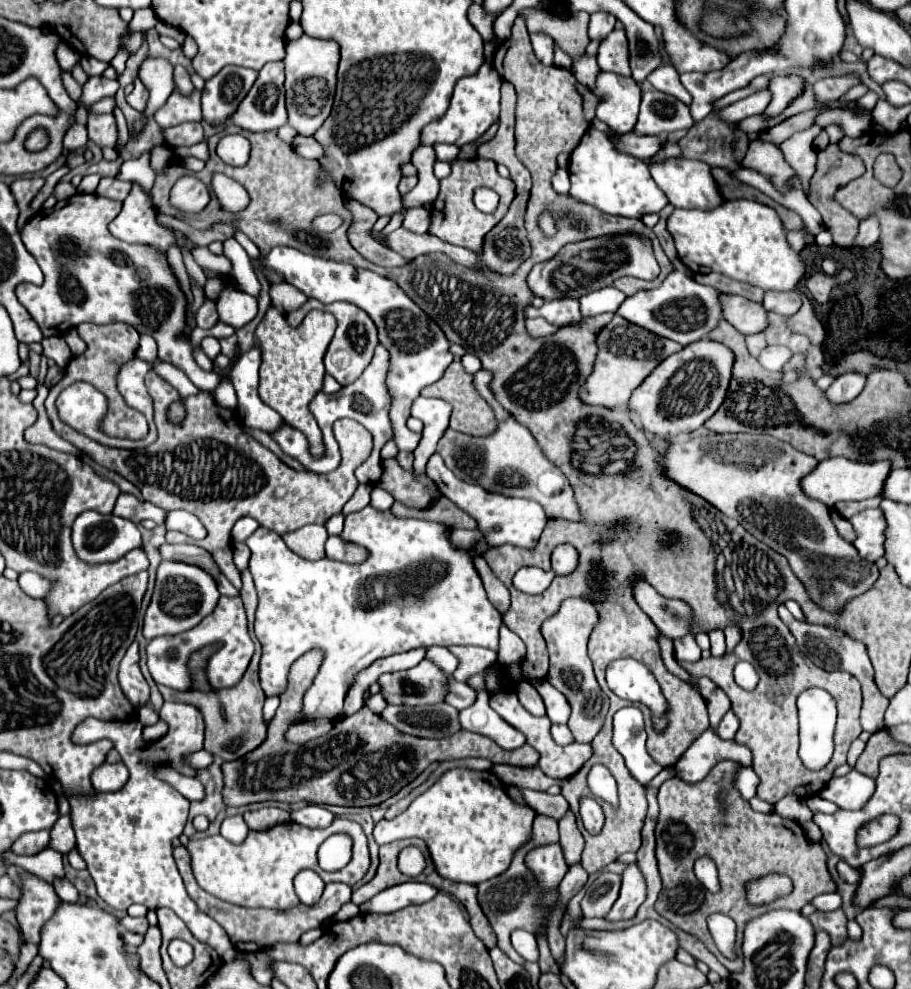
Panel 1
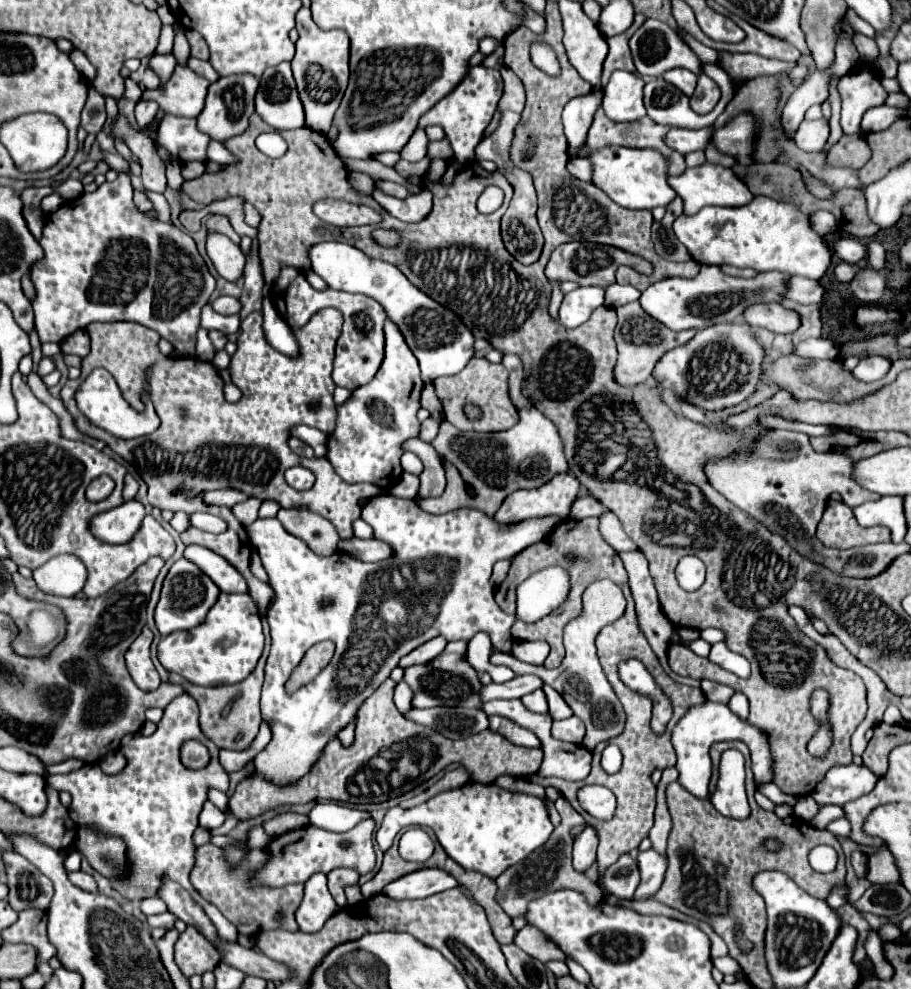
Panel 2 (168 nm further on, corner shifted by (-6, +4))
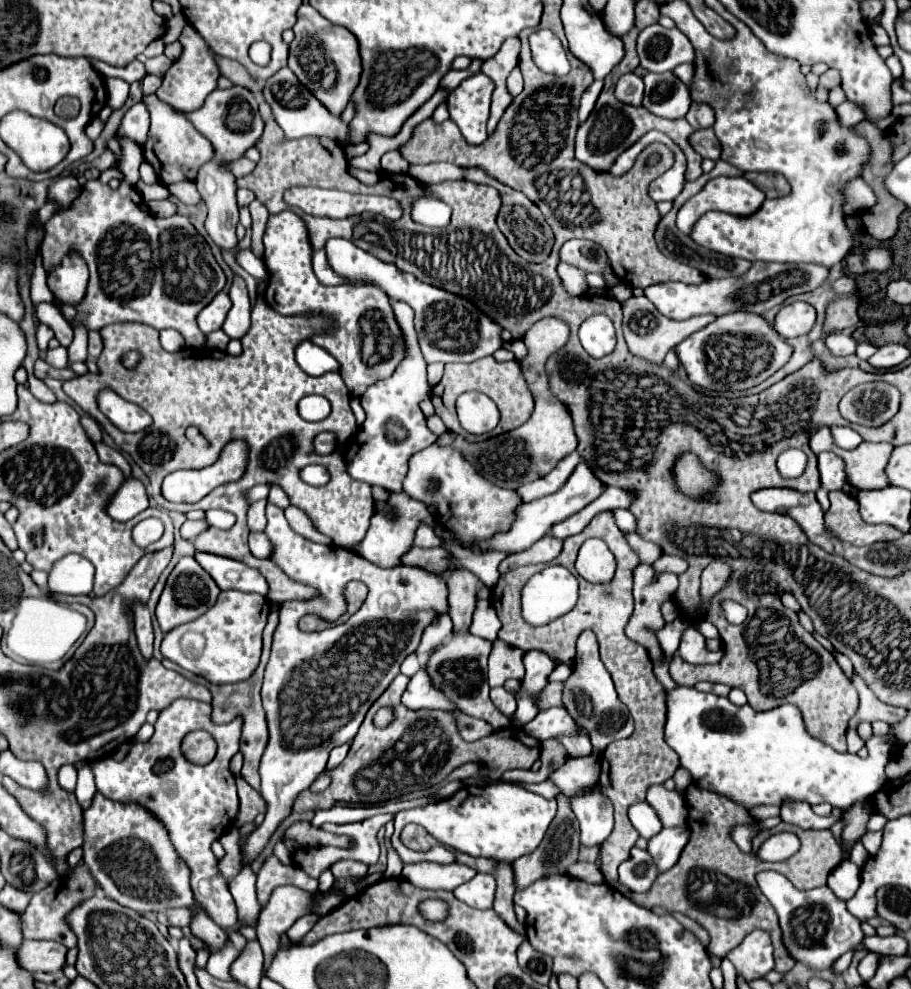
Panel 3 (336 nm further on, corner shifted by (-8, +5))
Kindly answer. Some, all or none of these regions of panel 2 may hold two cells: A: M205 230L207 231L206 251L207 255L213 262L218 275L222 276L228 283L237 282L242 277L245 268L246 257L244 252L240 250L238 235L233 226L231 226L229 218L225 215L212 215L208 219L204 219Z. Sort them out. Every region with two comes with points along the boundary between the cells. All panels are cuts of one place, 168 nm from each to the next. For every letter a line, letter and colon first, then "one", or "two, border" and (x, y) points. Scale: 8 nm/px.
A: two, border (207, 231), (220, 231), (237, 245)

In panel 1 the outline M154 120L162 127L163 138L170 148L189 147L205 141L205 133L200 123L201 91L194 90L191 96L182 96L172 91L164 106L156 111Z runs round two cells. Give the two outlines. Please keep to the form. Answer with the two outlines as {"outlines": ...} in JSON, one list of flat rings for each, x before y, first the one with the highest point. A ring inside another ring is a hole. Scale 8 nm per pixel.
{"outlines":[[[194,90,191,96,182,96,178,91,172,91,164,106,156,111,154,120,162,129,185,124,186,122,198,122,203,119,201,112,201,91]],[[186,122,162,130,163,138,170,148,189,147,205,141,205,133,201,123]]]}

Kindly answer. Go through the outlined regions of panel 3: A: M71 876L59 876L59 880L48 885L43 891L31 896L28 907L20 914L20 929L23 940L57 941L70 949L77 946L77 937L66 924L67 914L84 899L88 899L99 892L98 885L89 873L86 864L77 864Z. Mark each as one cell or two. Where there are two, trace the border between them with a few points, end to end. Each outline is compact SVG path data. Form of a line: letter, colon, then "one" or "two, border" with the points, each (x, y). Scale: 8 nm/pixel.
A: one

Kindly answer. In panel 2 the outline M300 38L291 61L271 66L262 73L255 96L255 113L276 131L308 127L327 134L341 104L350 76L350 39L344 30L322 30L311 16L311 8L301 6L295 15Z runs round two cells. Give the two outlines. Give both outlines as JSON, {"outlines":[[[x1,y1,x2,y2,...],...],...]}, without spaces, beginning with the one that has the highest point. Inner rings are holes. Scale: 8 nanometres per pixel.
{"outlines":[[[301,6,295,15,295,29,300,38,295,43,291,70,306,115,306,127,327,134,341,104,350,76,350,39,344,30,322,30,311,16,311,8]],[[291,61,271,66,262,73,255,96,255,113,276,131,306,127,306,115]]]}

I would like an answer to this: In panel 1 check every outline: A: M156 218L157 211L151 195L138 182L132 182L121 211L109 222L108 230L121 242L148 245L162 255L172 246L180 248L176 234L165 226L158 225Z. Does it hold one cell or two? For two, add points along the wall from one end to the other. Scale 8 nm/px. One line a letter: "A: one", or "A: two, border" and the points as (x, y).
A: one

